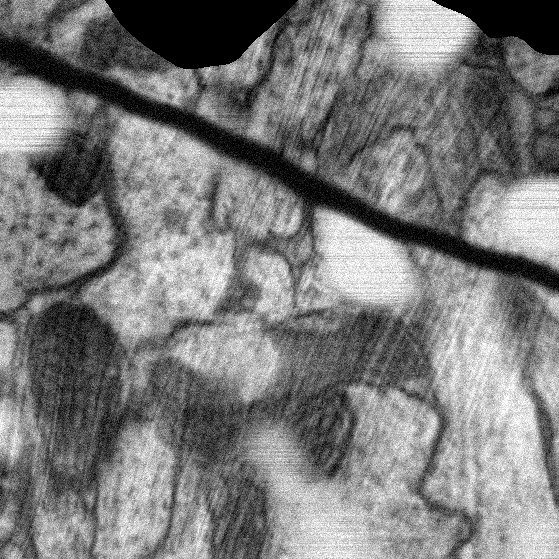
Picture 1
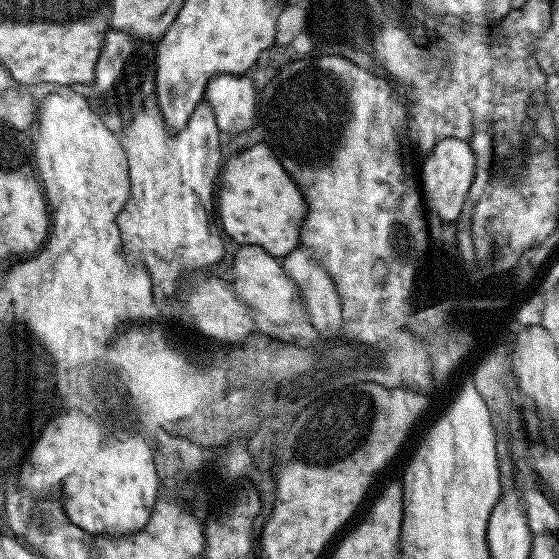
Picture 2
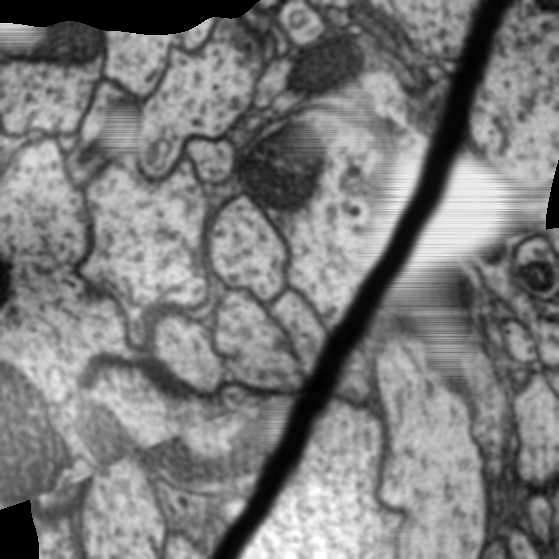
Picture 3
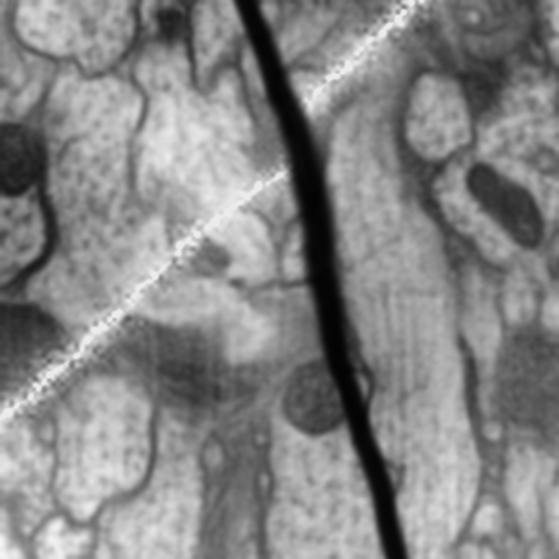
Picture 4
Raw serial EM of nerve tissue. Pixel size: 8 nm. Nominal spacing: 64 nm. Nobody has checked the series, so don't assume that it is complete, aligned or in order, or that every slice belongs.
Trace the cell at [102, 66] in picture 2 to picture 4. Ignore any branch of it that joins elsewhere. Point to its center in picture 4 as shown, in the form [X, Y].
[164, 18]

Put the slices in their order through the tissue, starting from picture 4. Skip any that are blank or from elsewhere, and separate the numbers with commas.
4, 1, 3, 2

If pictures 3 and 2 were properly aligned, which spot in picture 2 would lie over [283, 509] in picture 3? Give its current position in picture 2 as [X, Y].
[344, 475]

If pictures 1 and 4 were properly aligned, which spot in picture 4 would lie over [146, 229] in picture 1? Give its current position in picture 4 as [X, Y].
[73, 218]

